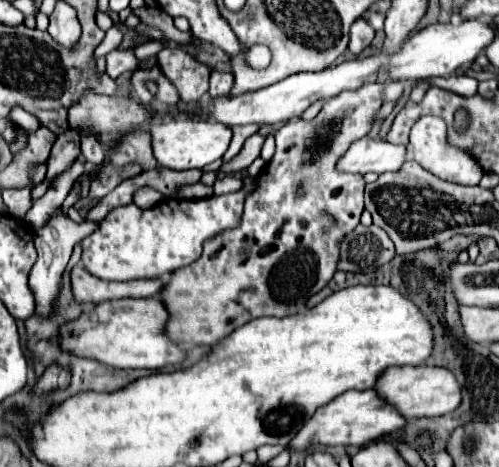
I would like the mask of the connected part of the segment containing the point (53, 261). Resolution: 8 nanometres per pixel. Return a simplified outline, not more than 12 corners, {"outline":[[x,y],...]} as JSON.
{"outline":[[62,213],[36,231],[30,287],[40,315],[52,313],[72,247],[96,223]]}

